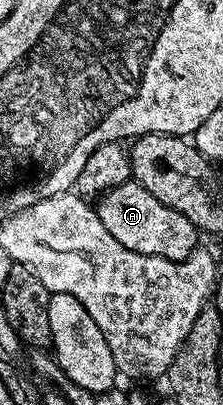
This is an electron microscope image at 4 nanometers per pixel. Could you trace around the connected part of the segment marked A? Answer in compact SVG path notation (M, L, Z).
M134 179L110 189L96 202L95 208L103 227L107 227L107 231L111 231L111 235L115 235L115 239L119 239L123 247L136 253L186 261L198 248L199 230L187 216L159 202Z

